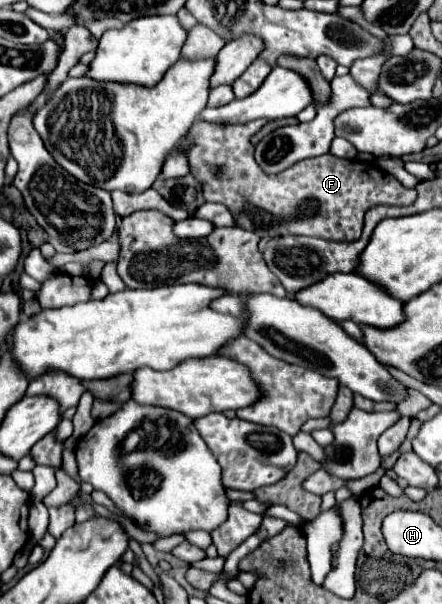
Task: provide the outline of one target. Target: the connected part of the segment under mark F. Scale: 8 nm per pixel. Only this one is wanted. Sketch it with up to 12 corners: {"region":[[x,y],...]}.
{"region":[[195,122],[191,174],[261,238],[357,240],[417,192],[323,154],[263,174],[267,122]]}

